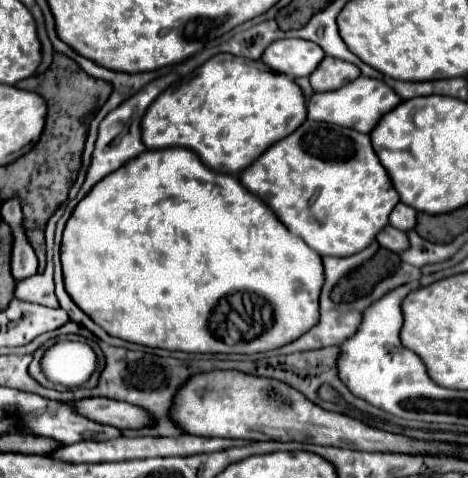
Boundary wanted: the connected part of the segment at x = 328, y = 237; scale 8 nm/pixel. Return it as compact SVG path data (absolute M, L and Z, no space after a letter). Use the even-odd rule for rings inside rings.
M309 119L243 169L239 181L321 257L349 257L365 249L399 203L399 193L373 155L369 135Z

